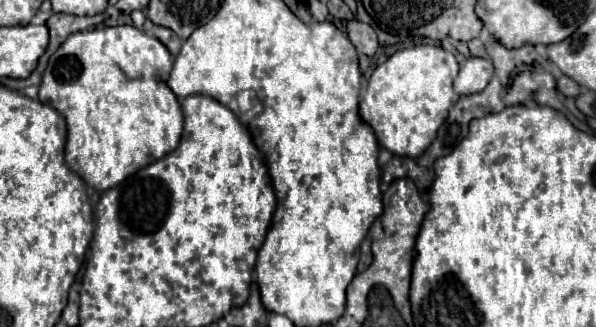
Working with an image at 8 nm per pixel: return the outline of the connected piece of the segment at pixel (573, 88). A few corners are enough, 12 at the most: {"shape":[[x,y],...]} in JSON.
{"shape":[[568,76],[558,78],[560,94],[576,98],[580,86]]}

